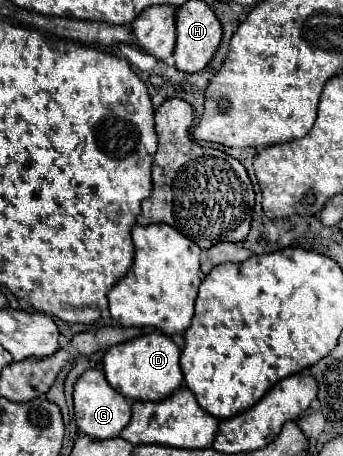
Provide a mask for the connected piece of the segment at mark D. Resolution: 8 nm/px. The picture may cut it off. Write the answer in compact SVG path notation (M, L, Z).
M149 332L129 342L111 346L103 356L103 370L109 384L131 400L165 400L183 382L183 372L179 366L179 348L163 332Z

